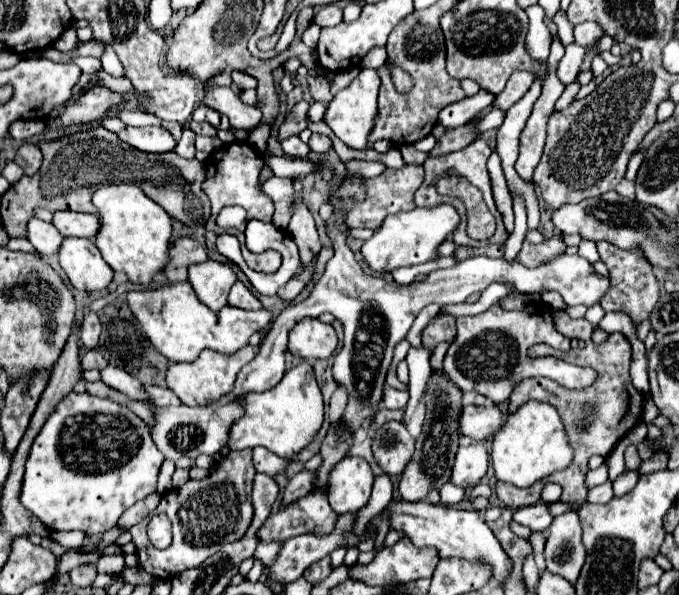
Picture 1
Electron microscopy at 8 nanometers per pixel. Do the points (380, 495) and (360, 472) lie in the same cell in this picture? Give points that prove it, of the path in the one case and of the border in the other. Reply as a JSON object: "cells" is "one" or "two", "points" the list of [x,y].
{"cells":"two","points":[[355,514],[358,510],[366,507],[366,505],[368,504],[371,491],[373,489],[373,482],[375,477]]}

